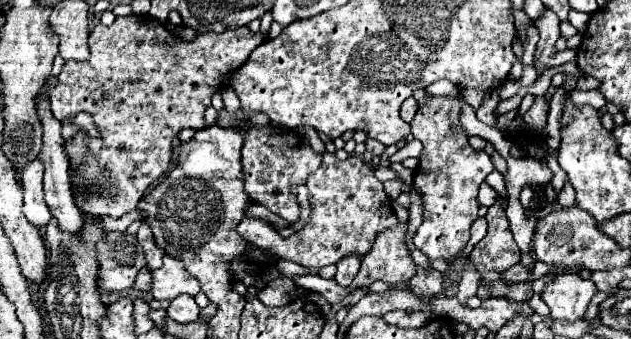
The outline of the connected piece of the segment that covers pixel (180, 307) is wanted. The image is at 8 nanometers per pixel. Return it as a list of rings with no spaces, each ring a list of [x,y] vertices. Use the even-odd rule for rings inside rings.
[[[178,295],[176,299],[170,301],[168,315],[174,321],[178,321],[178,323],[190,323],[190,321],[196,321],[198,319],[200,307],[196,305],[194,297],[190,297],[190,295]]]

